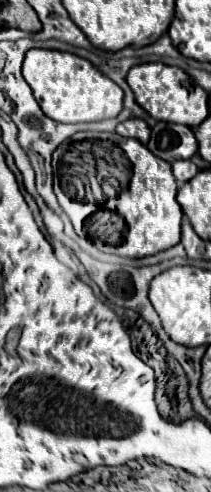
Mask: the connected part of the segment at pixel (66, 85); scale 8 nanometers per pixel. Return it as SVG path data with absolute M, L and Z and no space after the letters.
M31 48L23 60L23 78L31 86L41 110L57 122L101 122L115 118L123 108L123 90L89 60L69 52Z

